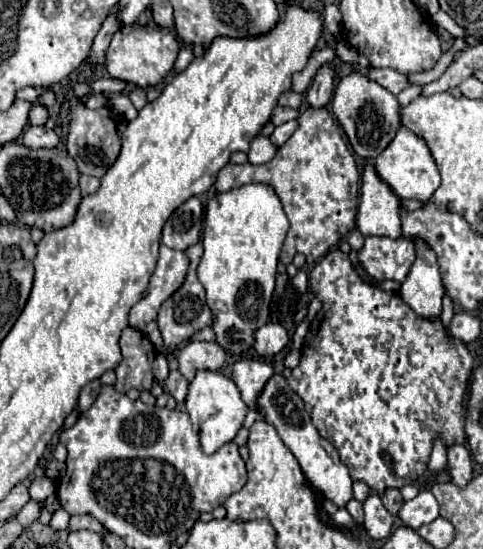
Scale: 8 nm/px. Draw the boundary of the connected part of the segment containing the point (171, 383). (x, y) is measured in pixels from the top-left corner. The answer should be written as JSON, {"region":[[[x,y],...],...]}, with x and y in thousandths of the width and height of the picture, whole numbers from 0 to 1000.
{"region":[[[354,676],[354,679],[350,679],[350,687],[346,687],[346,694],[342,694],[342,705],[346,705],[346,712],[362,723],[362,730],[366,730],[371,738],[383,730],[391,698],[383,694],[383,687],[379,687],[371,676]]]}

